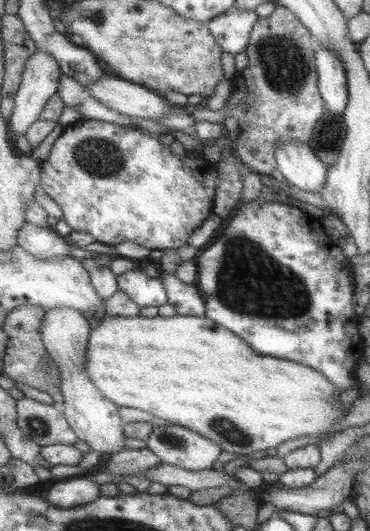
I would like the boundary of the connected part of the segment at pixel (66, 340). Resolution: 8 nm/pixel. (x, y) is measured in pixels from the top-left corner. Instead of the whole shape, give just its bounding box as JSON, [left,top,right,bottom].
[42,306,126,454]

